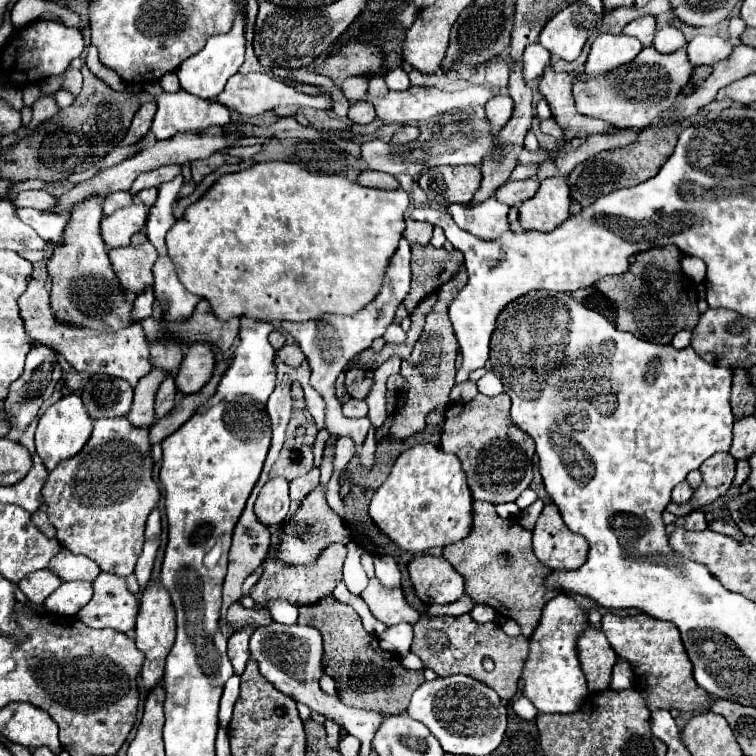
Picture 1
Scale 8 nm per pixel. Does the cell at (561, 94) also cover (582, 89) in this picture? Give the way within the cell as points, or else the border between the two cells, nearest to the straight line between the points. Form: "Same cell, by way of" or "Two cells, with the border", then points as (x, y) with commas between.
Two cells, with the border (575, 74), (575, 82), (572, 84), (572, 92), (577, 111), (579, 111), (581, 115), (602, 119), (603, 121), (610, 123), (614, 128)

